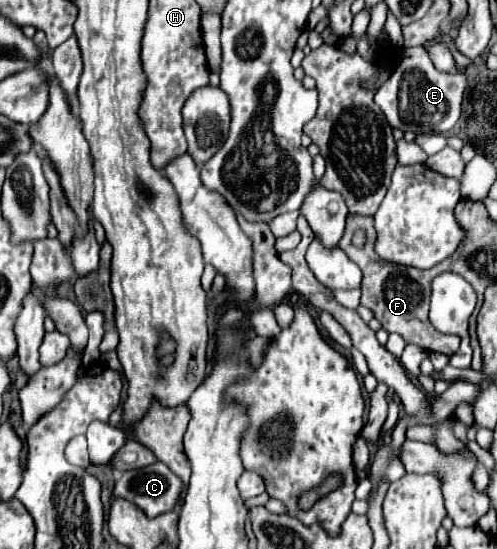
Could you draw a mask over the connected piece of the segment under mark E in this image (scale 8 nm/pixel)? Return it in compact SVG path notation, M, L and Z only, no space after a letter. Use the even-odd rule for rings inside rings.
M402 47L398 51L398 67L394 75L376 91L374 101L384 111L388 123L402 131L420 133L438 133L446 135L456 121L460 119L462 97L466 89L466 75L462 71L438 71L424 47Z

